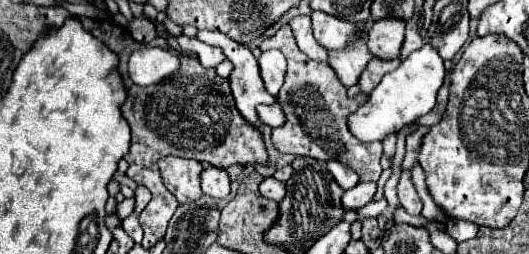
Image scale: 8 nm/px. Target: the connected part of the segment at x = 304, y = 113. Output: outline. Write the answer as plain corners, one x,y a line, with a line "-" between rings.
290,26
280,28
272,38
266,38
260,44
260,50
272,50
272,48
278,48
288,60
286,80
276,96
276,100
282,102
284,106
288,122
282,128
272,130
274,146
280,152
288,152
294,156
310,156
318,160
338,160
350,166
360,176
360,180
378,182
382,174
382,168
380,168
382,142
364,144
358,138
352,138
352,132
344,124
344,120
348,118
348,114
352,114
352,110
356,110
356,106
364,106
364,102
368,102
368,96
358,94
356,98
348,98
346,86
338,80
334,70
324,62
310,60
298,48

